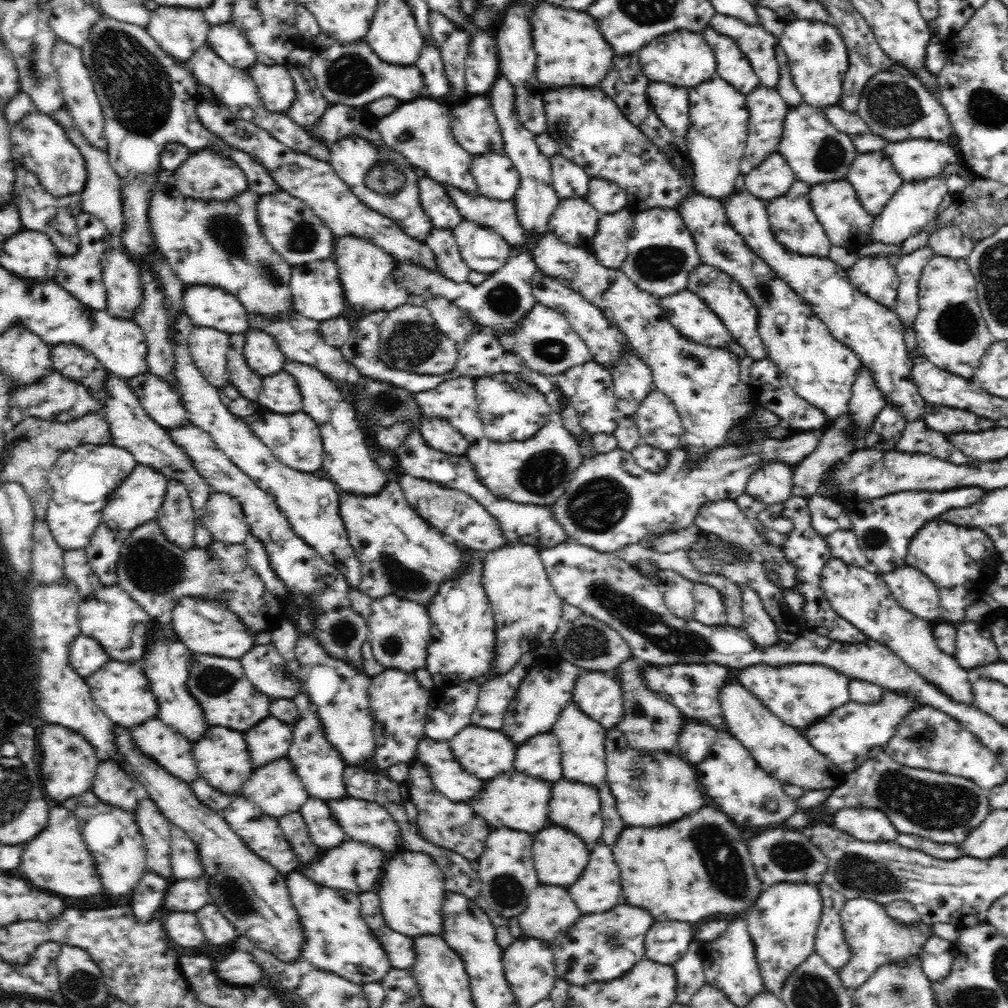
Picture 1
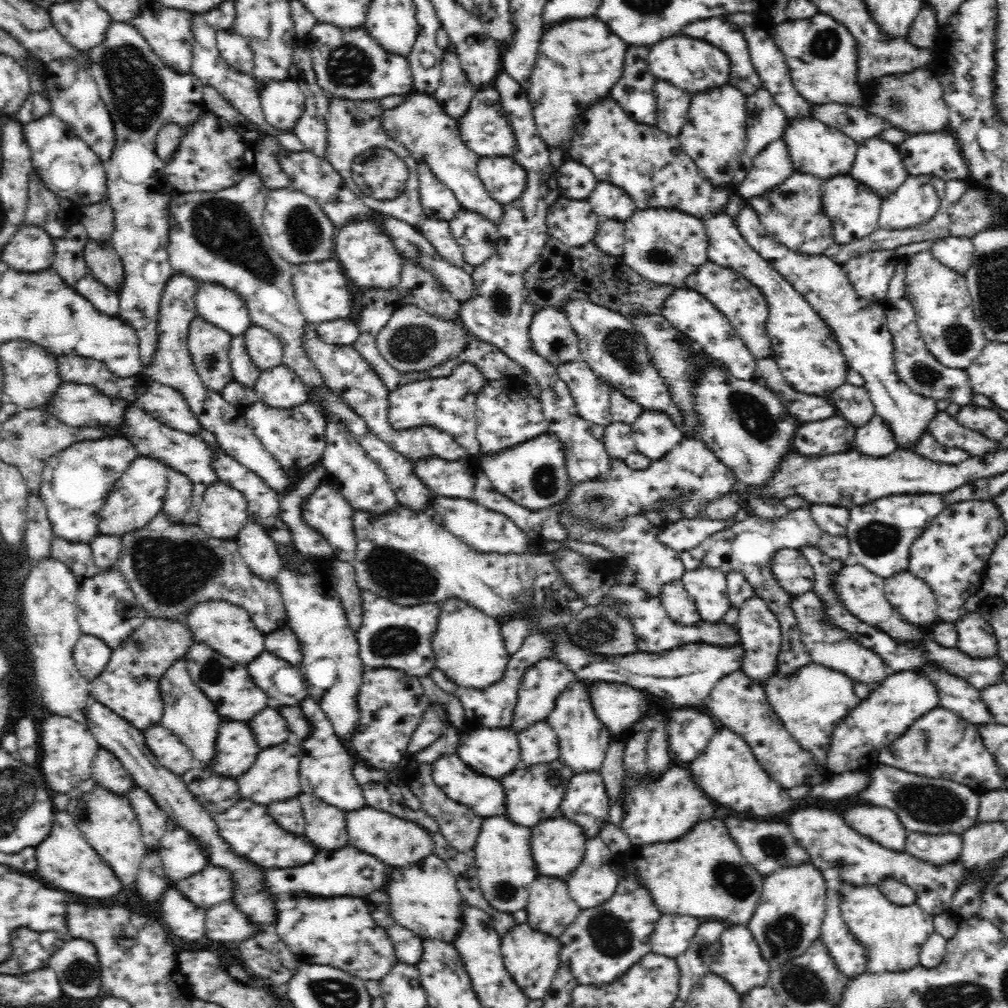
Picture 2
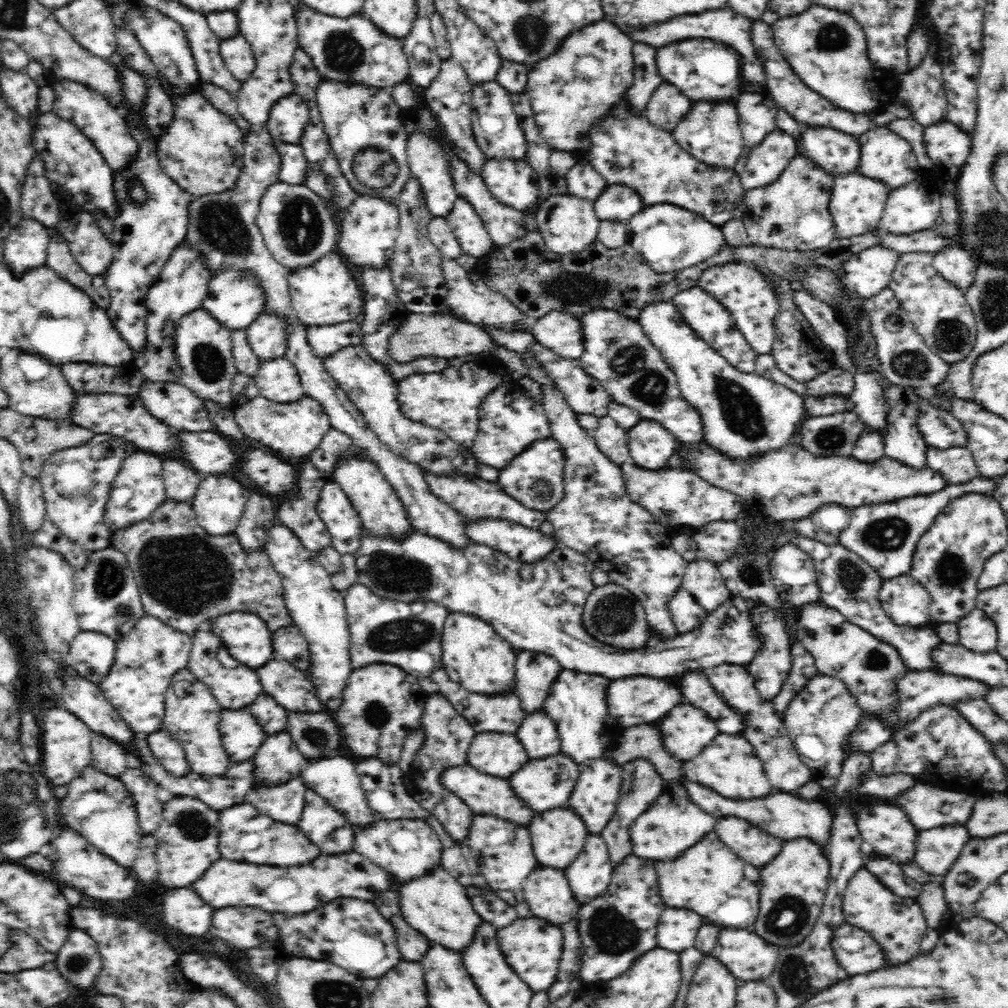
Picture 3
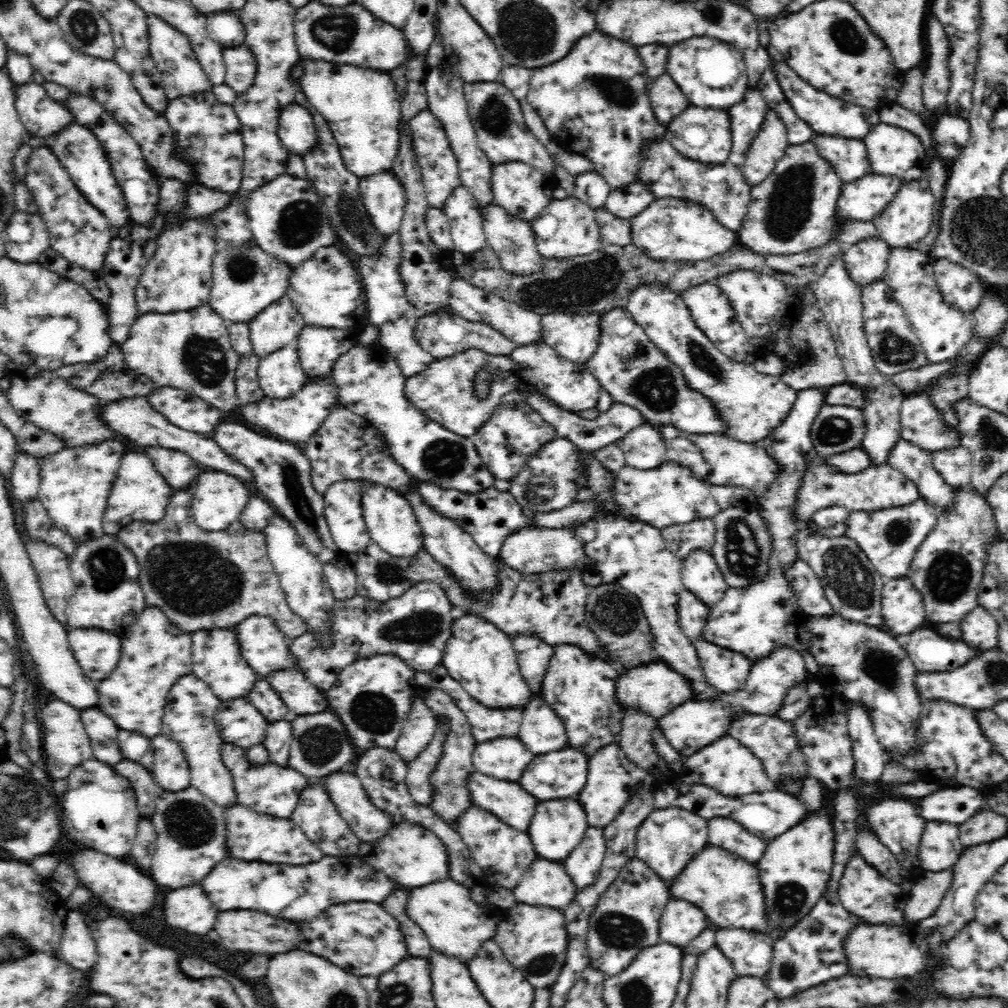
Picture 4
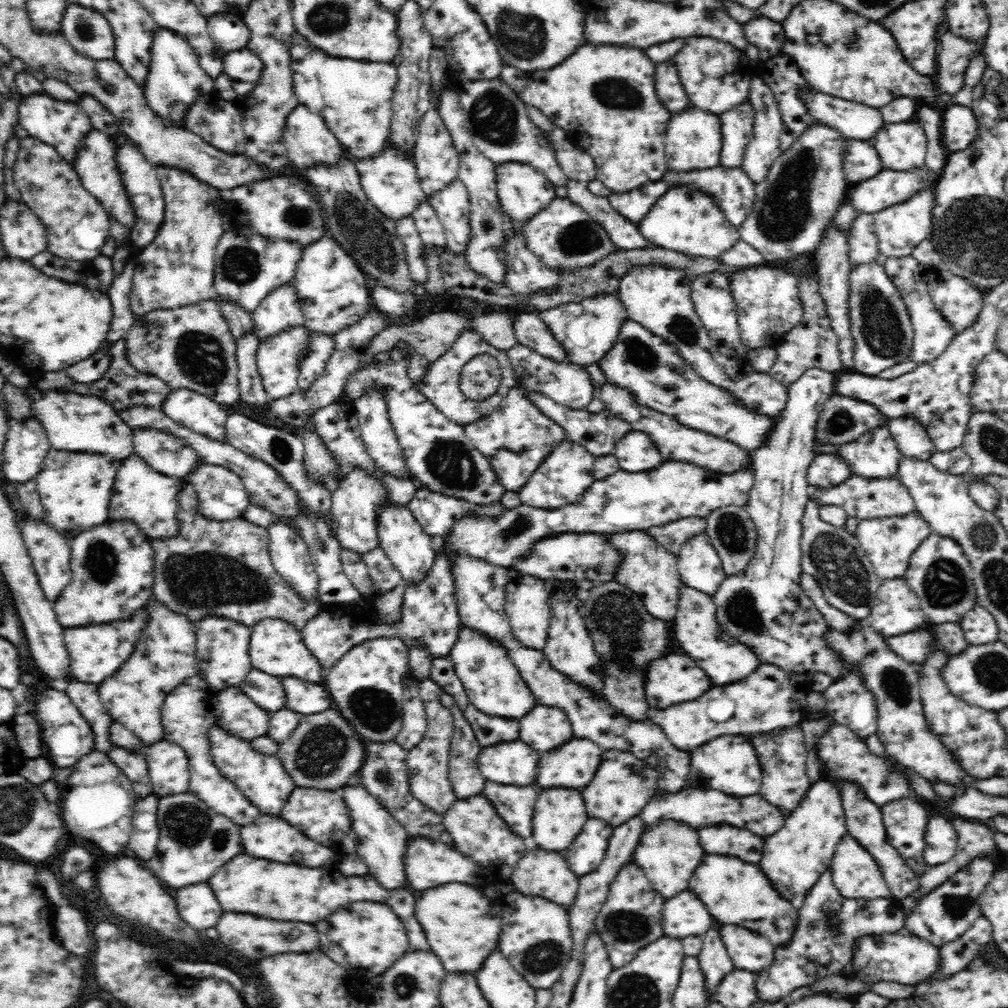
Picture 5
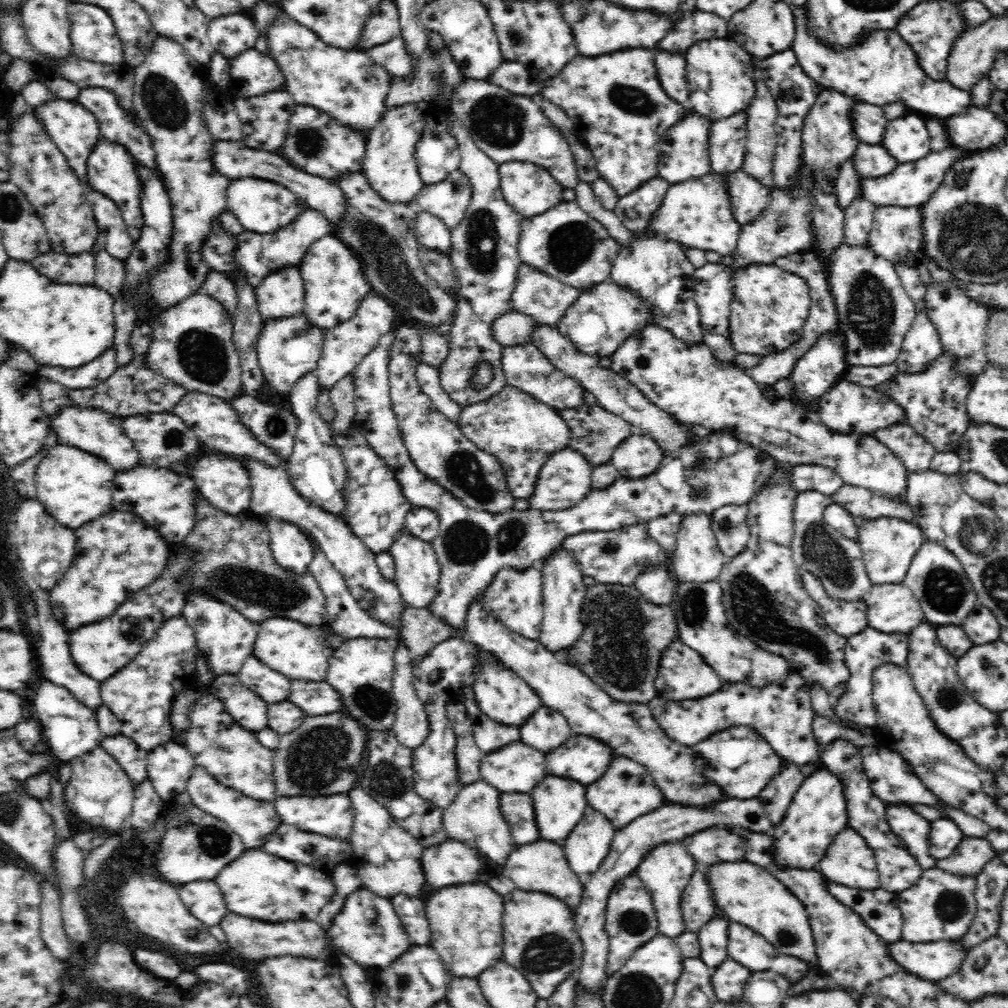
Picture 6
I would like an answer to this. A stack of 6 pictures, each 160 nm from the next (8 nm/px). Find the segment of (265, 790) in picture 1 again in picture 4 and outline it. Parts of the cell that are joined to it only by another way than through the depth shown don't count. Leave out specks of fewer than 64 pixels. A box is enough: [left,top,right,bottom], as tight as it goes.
[262,718,293,768]

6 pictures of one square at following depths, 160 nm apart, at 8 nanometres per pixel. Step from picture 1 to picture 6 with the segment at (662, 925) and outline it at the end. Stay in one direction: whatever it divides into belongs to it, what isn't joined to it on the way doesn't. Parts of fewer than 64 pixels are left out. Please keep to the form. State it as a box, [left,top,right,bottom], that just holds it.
[680,872,716,933]

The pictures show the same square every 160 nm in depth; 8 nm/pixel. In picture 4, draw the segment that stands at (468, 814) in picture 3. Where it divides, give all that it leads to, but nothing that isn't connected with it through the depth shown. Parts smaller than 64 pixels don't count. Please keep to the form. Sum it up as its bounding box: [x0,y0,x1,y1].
[425,688,476,826]

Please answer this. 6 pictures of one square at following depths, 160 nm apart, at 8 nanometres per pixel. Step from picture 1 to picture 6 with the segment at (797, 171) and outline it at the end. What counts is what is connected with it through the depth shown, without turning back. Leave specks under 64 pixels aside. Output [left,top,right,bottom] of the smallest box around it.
[852,143,898,179]

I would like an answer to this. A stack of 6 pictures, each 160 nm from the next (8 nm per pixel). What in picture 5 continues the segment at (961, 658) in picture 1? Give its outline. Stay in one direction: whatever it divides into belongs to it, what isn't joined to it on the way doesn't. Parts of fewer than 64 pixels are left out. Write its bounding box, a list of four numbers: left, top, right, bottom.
[958,606,999,645]

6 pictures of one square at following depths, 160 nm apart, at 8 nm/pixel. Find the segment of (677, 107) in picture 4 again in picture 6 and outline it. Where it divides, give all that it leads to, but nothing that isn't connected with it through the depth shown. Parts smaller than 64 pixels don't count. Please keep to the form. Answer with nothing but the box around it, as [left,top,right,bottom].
[656,52,690,108]

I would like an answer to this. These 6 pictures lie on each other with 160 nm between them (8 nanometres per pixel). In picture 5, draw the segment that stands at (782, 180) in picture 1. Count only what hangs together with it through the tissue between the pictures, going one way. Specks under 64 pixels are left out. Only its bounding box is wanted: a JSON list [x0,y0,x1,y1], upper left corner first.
[741,76,783,183]

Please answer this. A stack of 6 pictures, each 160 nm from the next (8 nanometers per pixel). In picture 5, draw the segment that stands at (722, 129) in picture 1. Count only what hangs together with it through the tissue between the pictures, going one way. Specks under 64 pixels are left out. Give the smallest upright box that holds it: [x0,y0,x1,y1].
[665,108,722,172]

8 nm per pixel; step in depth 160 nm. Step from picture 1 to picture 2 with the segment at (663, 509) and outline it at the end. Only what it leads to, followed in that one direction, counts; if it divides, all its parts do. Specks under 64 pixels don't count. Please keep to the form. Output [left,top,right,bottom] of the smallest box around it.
[559,414,855,532]

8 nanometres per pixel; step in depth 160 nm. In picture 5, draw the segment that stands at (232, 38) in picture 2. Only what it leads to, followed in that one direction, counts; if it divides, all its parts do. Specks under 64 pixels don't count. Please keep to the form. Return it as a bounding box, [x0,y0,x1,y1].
[223,49,262,95]

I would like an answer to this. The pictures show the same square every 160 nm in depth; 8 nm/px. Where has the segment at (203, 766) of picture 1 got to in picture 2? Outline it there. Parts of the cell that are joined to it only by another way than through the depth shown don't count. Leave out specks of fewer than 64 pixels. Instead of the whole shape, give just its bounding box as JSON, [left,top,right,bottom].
[206,721,260,779]

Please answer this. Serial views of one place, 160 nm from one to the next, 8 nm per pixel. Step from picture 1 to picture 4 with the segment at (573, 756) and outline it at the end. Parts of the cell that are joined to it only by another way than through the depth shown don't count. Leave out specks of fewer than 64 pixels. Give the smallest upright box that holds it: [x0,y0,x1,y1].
[540,647,623,758]

